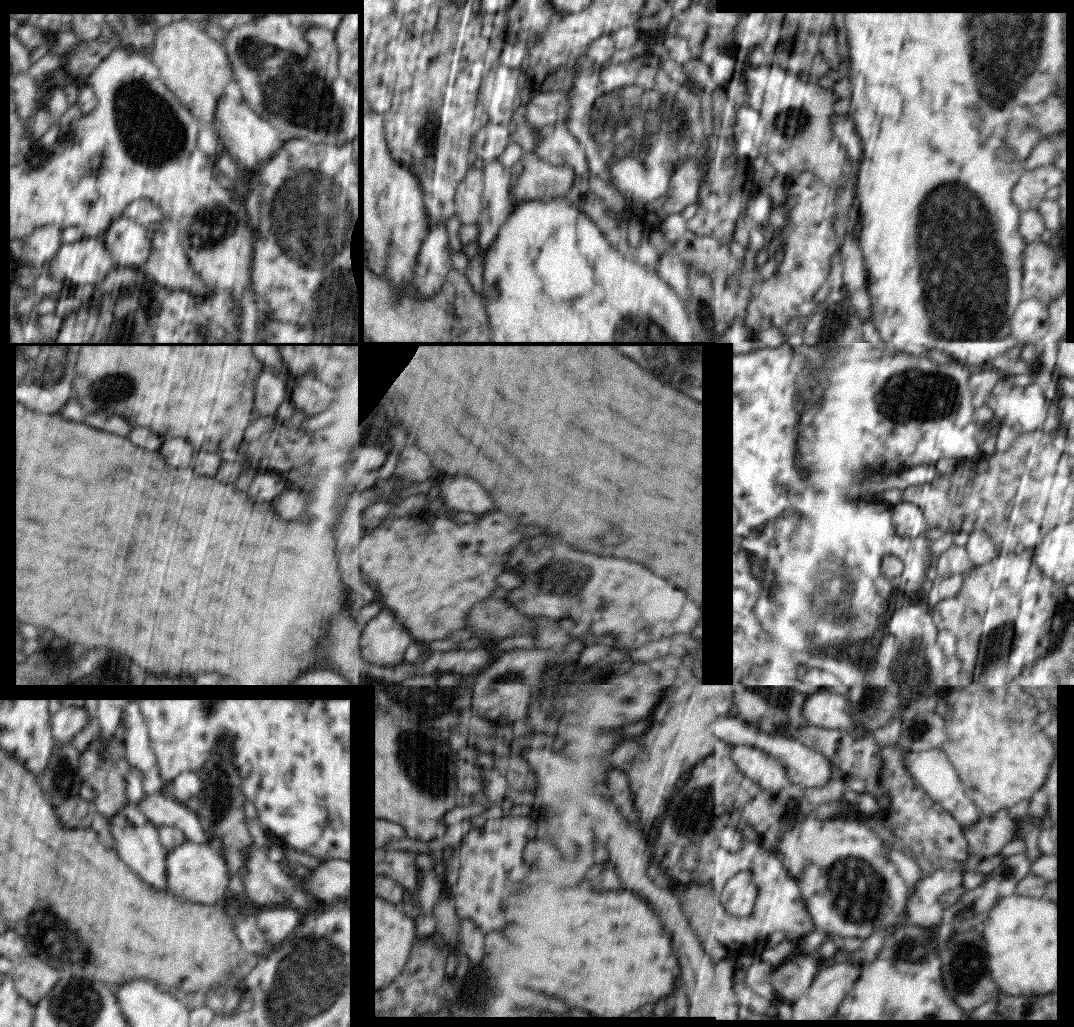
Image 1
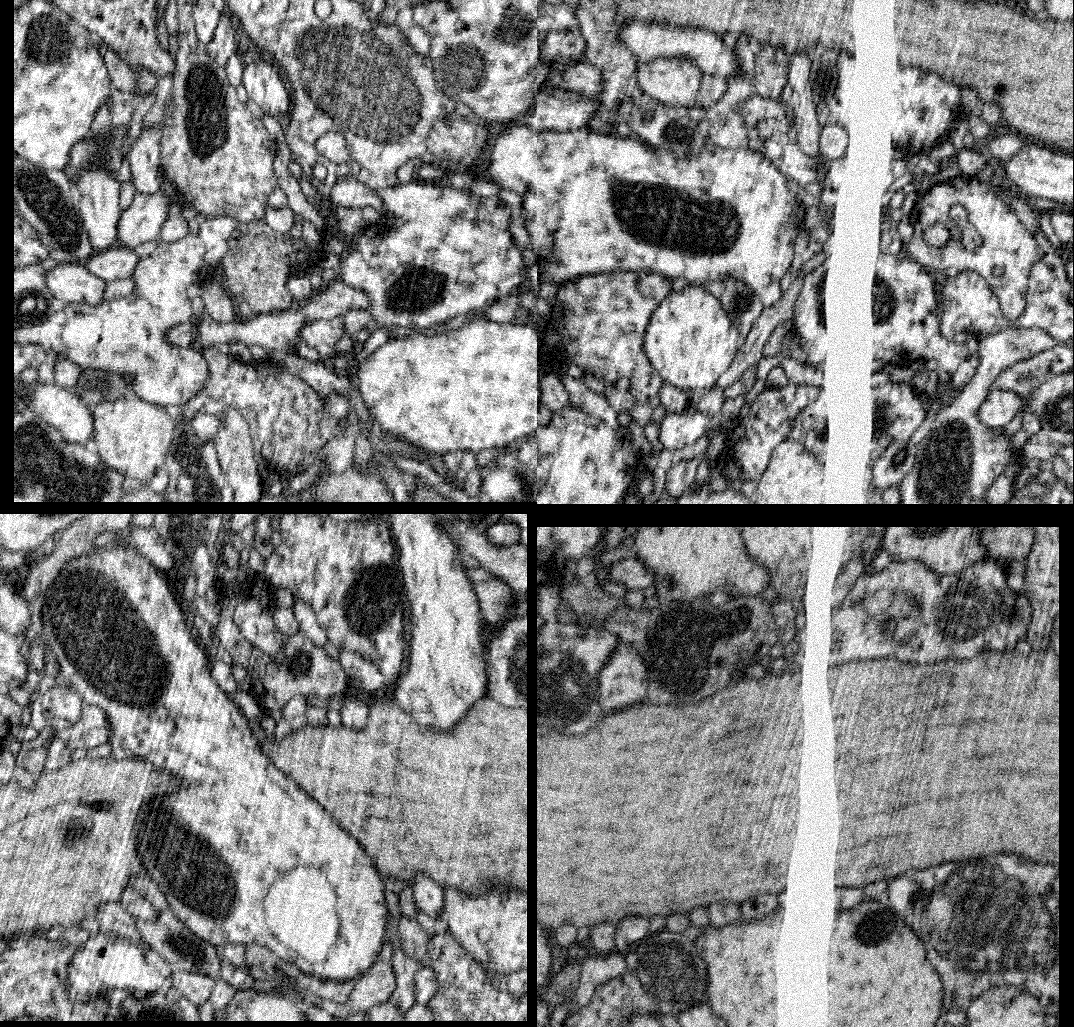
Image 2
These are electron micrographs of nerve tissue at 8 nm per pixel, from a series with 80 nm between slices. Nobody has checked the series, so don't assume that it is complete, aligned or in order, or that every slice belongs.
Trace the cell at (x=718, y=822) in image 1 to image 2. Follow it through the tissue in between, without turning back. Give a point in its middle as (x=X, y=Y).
(x=1006, y=245)

